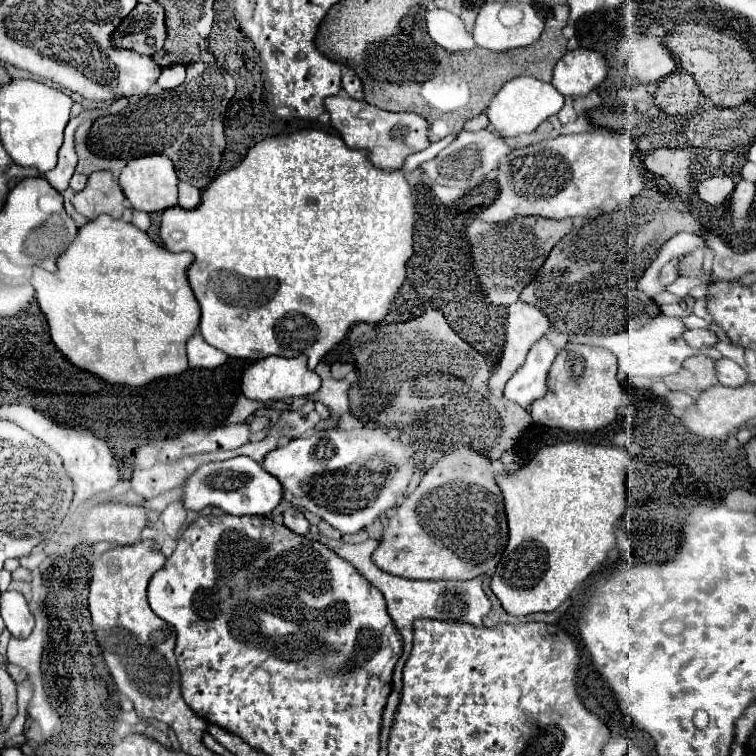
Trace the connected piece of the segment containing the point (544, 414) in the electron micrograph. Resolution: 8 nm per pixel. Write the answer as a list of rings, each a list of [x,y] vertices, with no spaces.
[[[570,344],[558,352],[552,364],[552,376],[548,376],[548,394],[530,406],[532,418],[538,424],[570,432],[594,432],[606,428],[616,420],[618,410],[628,406],[628,396],[616,378],[618,358],[610,350],[598,346],[576,344],[574,350],[568,350],[568,346]]]

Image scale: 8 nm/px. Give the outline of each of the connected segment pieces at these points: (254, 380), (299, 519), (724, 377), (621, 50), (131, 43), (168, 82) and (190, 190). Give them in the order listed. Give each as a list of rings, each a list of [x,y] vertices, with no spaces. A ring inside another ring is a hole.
[[[268,356],[246,368],[240,388],[242,388],[244,396],[248,396],[252,400],[268,402],[268,400],[284,400],[284,398],[292,398],[292,396],[310,396],[320,388],[320,378],[316,372],[308,370],[306,356],[296,356],[296,358]]]
[[[288,508],[284,512],[284,526],[290,528],[292,532],[300,534],[300,536],[306,536],[308,534],[308,528],[310,528],[310,522],[304,518],[302,512],[298,512],[296,508]]]
[[[728,358],[716,360],[716,376],[718,376],[718,382],[724,386],[740,386],[746,382],[746,372]]]
[[[622,38],[616,54],[618,62],[626,66],[626,76],[636,82],[656,82],[668,74],[678,72],[678,64],[662,46],[660,38]]]
[[[138,4],[112,34],[112,46],[118,50],[136,50],[136,54],[152,56],[166,40],[164,10],[160,4]]]
[[[168,66],[168,68],[162,68],[158,84],[162,88],[170,90],[170,88],[180,86],[184,82],[184,76],[186,76],[186,68],[184,66]]]
[[[180,182],[178,184],[178,204],[182,208],[196,208],[200,204],[200,190],[186,182]]]

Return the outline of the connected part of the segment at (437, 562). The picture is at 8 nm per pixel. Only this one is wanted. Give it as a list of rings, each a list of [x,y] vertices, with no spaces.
[[[454,446],[452,450],[446,450],[434,466],[430,466],[428,474],[422,478],[422,484],[390,518],[380,546],[372,554],[374,564],[388,574],[416,580],[472,580],[484,574],[490,576],[502,558],[508,540],[502,492],[492,478],[502,468],[504,466],[500,462],[492,462],[484,454],[476,454],[472,446]]]

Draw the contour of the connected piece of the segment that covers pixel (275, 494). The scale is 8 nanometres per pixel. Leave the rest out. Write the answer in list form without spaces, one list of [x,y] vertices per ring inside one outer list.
[[[236,456],[224,462],[204,464],[202,468],[198,468],[184,482],[182,502],[186,510],[196,510],[196,512],[200,512],[204,506],[218,506],[224,512],[234,516],[246,516],[246,514],[266,516],[280,504],[282,494],[284,494],[284,488],[280,486],[280,480],[268,474],[262,468],[262,464],[254,462],[248,456]]]

